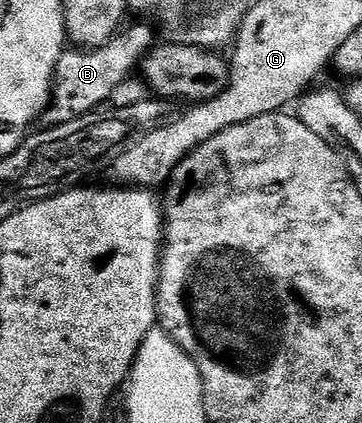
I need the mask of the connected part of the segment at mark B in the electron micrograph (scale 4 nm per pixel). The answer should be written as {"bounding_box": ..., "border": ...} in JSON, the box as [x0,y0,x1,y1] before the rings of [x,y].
{"bounding_box":[44,25,156,126],"border":[[[134,25],[123,28],[118,36],[98,49],[70,47],[56,63],[54,83],[50,104],[46,106],[44,121],[47,126],[72,123],[84,115],[101,110],[102,104],[110,101],[112,91],[120,87],[120,83],[131,80],[130,73],[139,66],[142,58],[154,48],[156,38],[146,25]]]}

